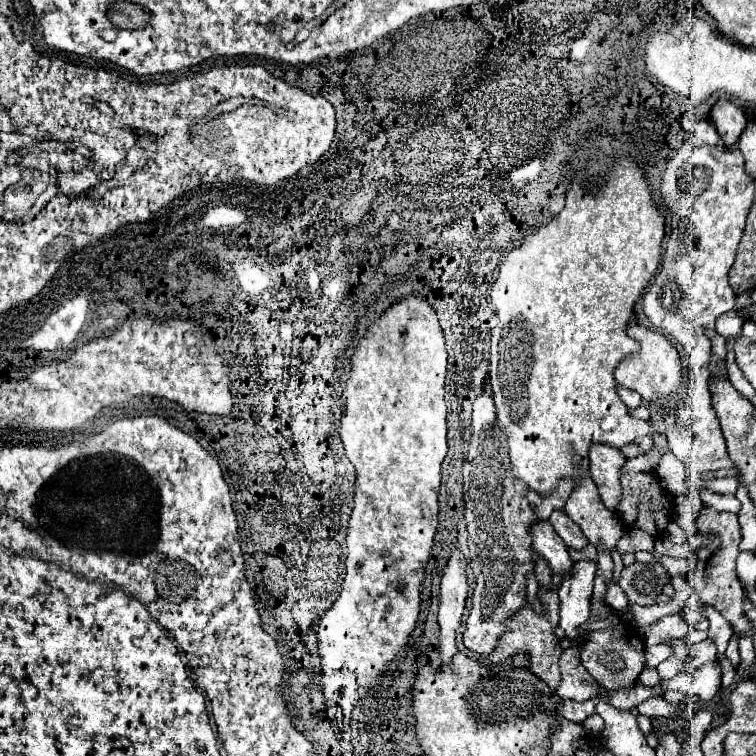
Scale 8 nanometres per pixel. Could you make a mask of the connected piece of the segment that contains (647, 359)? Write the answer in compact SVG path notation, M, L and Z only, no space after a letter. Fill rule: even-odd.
M628 324L628 336L632 336L634 340L638 340L640 350L628 358L624 358L618 368L614 370L614 378L618 384L638 392L644 400L648 402L666 402L670 400L674 394L680 394L680 386L682 386L682 364L678 358L676 348L670 344L670 340L652 330L646 328L642 324Z

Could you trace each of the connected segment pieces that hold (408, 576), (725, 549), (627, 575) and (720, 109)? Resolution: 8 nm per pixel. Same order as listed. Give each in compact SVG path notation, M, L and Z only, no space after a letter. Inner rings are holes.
M406 296L388 306L380 318L368 326L360 344L354 348L350 368L350 378L346 380L342 392L344 414L340 420L340 440L348 460L356 468L354 508L346 534L346 576L336 602L318 618L314 628L320 656L320 684L328 720L338 712L332 708L338 708L338 702L348 702L348 696L352 696L356 688L366 688L366 692L370 692L378 684L386 672L386 666L406 646L418 620L420 584L438 522L440 464L448 450L446 402L442 394L446 348L434 308L420 296ZM420 338L440 338L440 382L432 380L436 348L428 348Z
M706 508L700 516L700 534L712 536L712 540L708 546L698 550L698 568L690 576L689 582L693 593L700 594L700 598L706 604L714 606L732 624L732 628L746 632L750 628L750 622L742 616L744 590L736 576L736 556L738 556L738 544L740 544L738 516L730 512L716 512L714 508Z
M634 562L630 566L624 566L620 576L620 588L626 592L626 598L632 604L642 604L642 606L652 604L652 600L662 594L664 584L668 582L670 576L660 562L652 564Z
M720 96L718 102L712 106L710 120L716 124L718 134L720 134L722 142L724 142L724 146L736 144L740 134L746 128L744 112L726 96Z

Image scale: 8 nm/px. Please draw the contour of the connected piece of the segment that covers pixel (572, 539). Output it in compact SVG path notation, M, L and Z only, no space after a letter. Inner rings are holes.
M558 510L558 512L552 512L552 518L550 518L550 524L554 526L556 534L564 540L564 544L568 548L584 548L588 544L588 540L584 538L580 526L576 522L570 520L570 516L564 512L564 510Z

